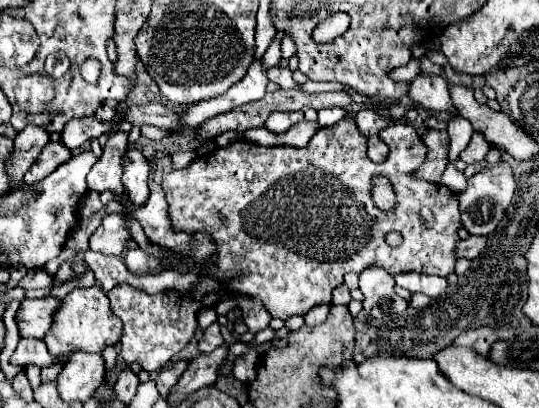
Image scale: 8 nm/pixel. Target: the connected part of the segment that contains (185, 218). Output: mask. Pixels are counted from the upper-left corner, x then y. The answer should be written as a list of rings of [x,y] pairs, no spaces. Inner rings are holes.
[[[353,116],[343,122],[321,128],[305,148],[289,146],[259,146],[247,140],[237,140],[227,148],[197,156],[187,168],[173,170],[163,178],[163,188],[169,204],[169,218],[175,232],[205,230],[217,242],[215,264],[205,262],[199,276],[199,284],[189,292],[166,289],[149,295],[129,284],[119,284],[107,292],[113,312],[123,320],[121,354],[127,364],[137,362],[141,370],[159,372],[177,352],[181,352],[191,340],[197,328],[197,312],[211,308],[217,302],[229,298],[233,292],[259,296],[275,318],[305,316],[313,306],[331,304],[329,296],[333,288],[343,284],[347,272],[361,272],[373,264],[385,268],[389,274],[419,272],[449,276],[455,268],[455,244],[459,242],[457,230],[461,228],[457,194],[447,186],[417,180],[413,174],[425,160],[425,144],[417,130],[409,124],[391,124],[379,132],[379,138],[389,146],[389,158],[383,164],[375,164],[367,158],[367,138],[357,130]],[[385,174],[397,194],[397,206],[393,212],[381,212],[371,200],[371,178]],[[397,230],[403,236],[399,248],[387,248],[385,234]]]

